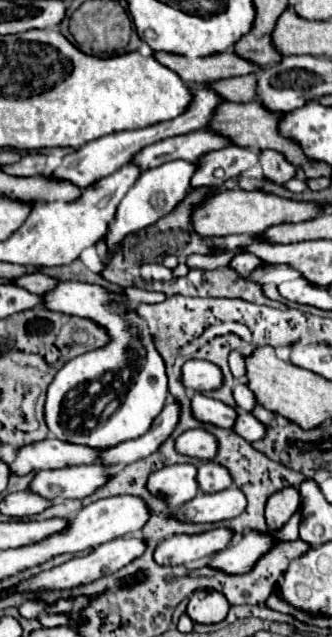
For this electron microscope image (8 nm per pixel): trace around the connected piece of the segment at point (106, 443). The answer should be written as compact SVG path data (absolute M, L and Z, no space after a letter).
M59 281L53 289L41 295L43 307L65 315L89 317L97 325L105 327L113 339L107 347L87 351L69 363L55 375L47 389L45 421L49 431L69 443L87 447L111 447L125 439L143 435L153 419L161 413L167 399L167 375L165 363L153 347L153 331L133 315L129 301L105 291L103 287Z

